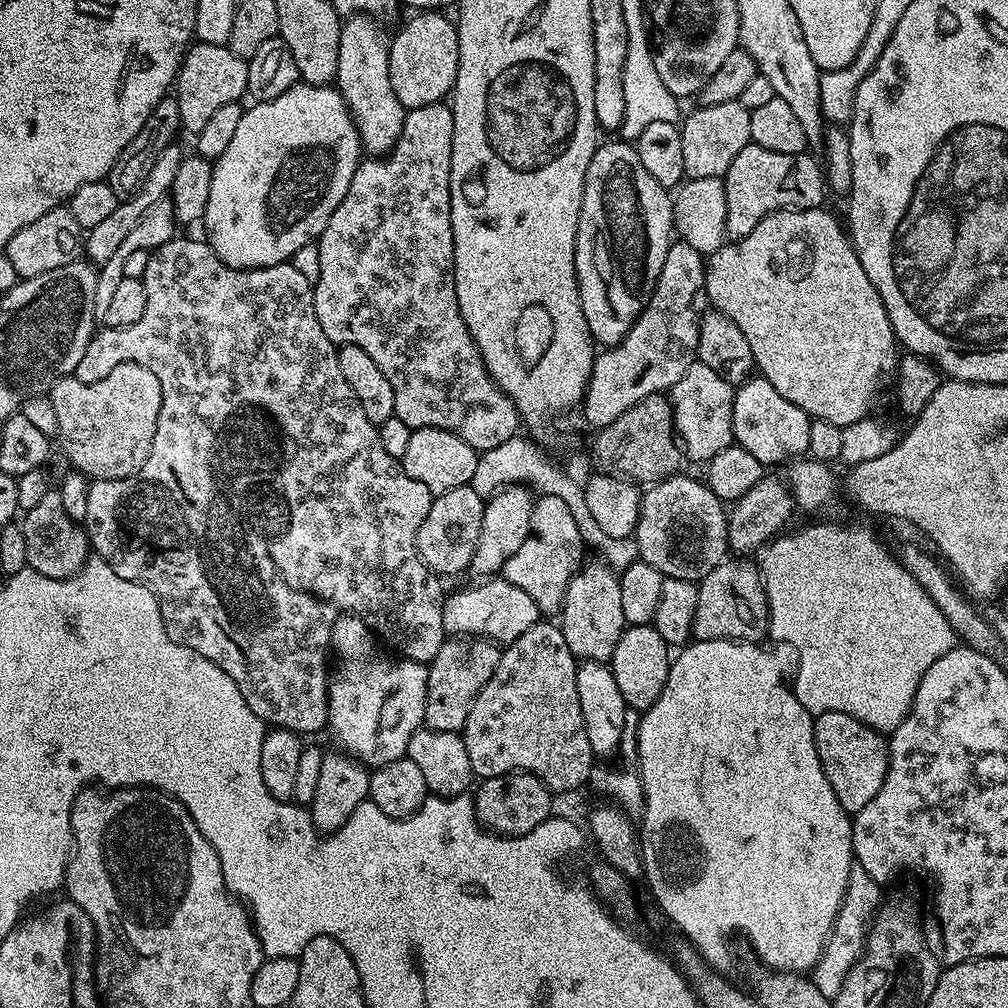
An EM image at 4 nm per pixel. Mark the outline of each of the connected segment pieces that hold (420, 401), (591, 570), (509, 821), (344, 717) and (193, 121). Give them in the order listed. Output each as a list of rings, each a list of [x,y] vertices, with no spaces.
[[[441,102],[430,106],[409,108],[404,114],[404,125],[398,142],[388,151],[388,155],[379,158],[361,159],[360,165],[354,170],[354,178],[350,178],[350,190],[346,190],[346,198],[338,202],[338,210],[330,214],[330,222],[319,236],[320,277],[314,282],[312,297],[314,298],[314,314],[318,314],[318,322],[326,338],[337,346],[349,344],[358,346],[370,354],[370,359],[376,363],[378,370],[386,374],[390,387],[394,389],[395,416],[402,418],[406,426],[413,430],[418,428],[437,428],[450,430],[462,438],[462,442],[470,442],[470,446],[482,453],[494,450],[494,446],[502,446],[502,442],[521,431],[522,421],[520,411],[514,402],[492,381],[486,366],[480,357],[478,346],[458,310],[458,294],[454,286],[454,234],[450,222],[450,162],[452,161],[452,135],[454,134],[454,118],[451,107]]]
[[[603,562],[585,563],[570,578],[570,586],[564,595],[564,604],[558,613],[558,623],[562,630],[562,638],[566,638],[566,646],[576,655],[577,661],[593,660],[599,664],[608,664],[614,654],[614,646],[618,646],[618,638],[622,638],[624,615],[622,614],[622,586],[620,577]]]
[[[507,772],[501,776],[490,776],[479,781],[474,792],[476,819],[487,831],[506,836],[521,836],[534,826],[542,826],[553,815],[553,792],[529,772]]]
[[[345,614],[332,625],[331,651],[340,661],[335,661],[328,677],[327,731],[337,740],[343,751],[357,757],[361,764],[375,770],[383,764],[405,759],[408,743],[424,724],[424,707],[428,689],[428,669],[416,660],[392,656],[376,656],[378,637],[361,617]]]
[[[193,43],[185,52],[174,81],[181,129],[189,134],[200,132],[207,120],[222,106],[243,101],[247,90],[248,61],[245,57],[236,56],[227,46]]]

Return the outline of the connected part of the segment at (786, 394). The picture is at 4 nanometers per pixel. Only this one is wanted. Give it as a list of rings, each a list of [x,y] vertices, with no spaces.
[[[818,207],[771,212],[769,216],[758,222],[758,226],[754,226],[754,230],[750,230],[750,234],[746,234],[746,238],[725,242],[720,249],[707,257],[704,291],[710,304],[712,300],[711,307],[726,318],[730,318],[734,326],[738,326],[738,330],[746,334],[746,342],[750,342],[756,368],[763,380],[770,382],[770,386],[774,386],[774,390],[778,390],[778,394],[782,394],[786,402],[794,402],[794,406],[802,409],[812,420],[834,422],[834,426],[845,428],[850,426],[850,422],[858,422],[869,415],[868,407],[871,406],[884,376],[890,375],[891,372],[893,375],[897,371],[898,341],[890,318],[886,314],[886,306],[878,290],[874,290],[870,278],[866,278],[866,270],[862,270],[862,262],[855,248],[852,247],[845,225],[841,221],[839,224],[830,213],[824,211],[823,207]]]

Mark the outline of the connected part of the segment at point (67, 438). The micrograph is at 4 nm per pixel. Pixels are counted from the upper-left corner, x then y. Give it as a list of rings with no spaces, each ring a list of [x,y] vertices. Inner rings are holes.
[[[136,364],[115,366],[114,370],[110,370],[110,374],[106,375],[106,378],[89,384],[77,380],[75,375],[61,376],[60,381],[52,388],[50,397],[54,404],[55,417],[58,418],[58,440],[64,443],[64,448],[68,451],[68,460],[72,463],[71,467],[75,471],[92,480],[121,480],[122,478],[130,478],[135,472],[139,472],[143,468],[146,458],[150,454],[150,446],[154,442],[154,434],[158,426],[158,414],[162,410],[162,386],[158,386],[158,378],[154,378],[154,374],[146,369],[145,366]]]

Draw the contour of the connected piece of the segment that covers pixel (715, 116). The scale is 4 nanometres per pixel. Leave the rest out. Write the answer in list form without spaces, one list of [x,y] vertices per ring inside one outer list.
[[[739,100],[722,102],[718,106],[706,106],[705,108],[697,107],[696,112],[692,112],[683,117],[679,125],[682,134],[682,166],[684,175],[687,179],[714,178],[715,176],[723,177],[724,171],[738,158],[742,149],[750,143],[752,135],[750,134],[750,110],[742,106]]]

